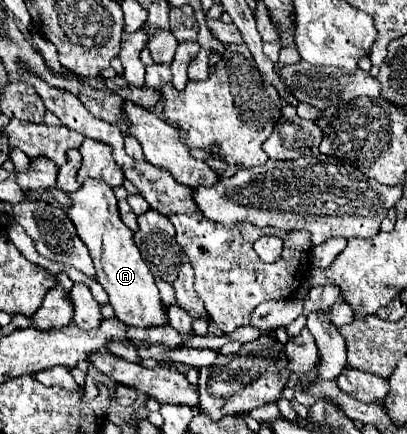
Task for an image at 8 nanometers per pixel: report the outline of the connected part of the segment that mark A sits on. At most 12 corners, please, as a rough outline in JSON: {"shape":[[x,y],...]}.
{"shape":[[86,180],[68,216],[116,318],[166,326],[112,188]]}

